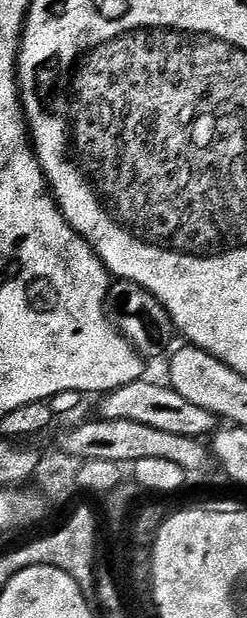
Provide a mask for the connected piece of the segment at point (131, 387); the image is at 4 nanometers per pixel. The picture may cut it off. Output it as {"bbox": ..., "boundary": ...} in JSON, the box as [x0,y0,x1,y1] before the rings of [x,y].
{"bbox":[100,378,218,438],"boundary":[[[142,378],[114,392],[104,393],[100,397],[100,419],[143,422],[143,426],[155,426],[155,430],[167,430],[167,434],[183,434],[187,438],[205,438],[218,431],[218,417],[203,410],[203,406],[195,406],[195,402],[187,402],[187,398],[171,386],[162,384],[152,384],[148,378]]]}

